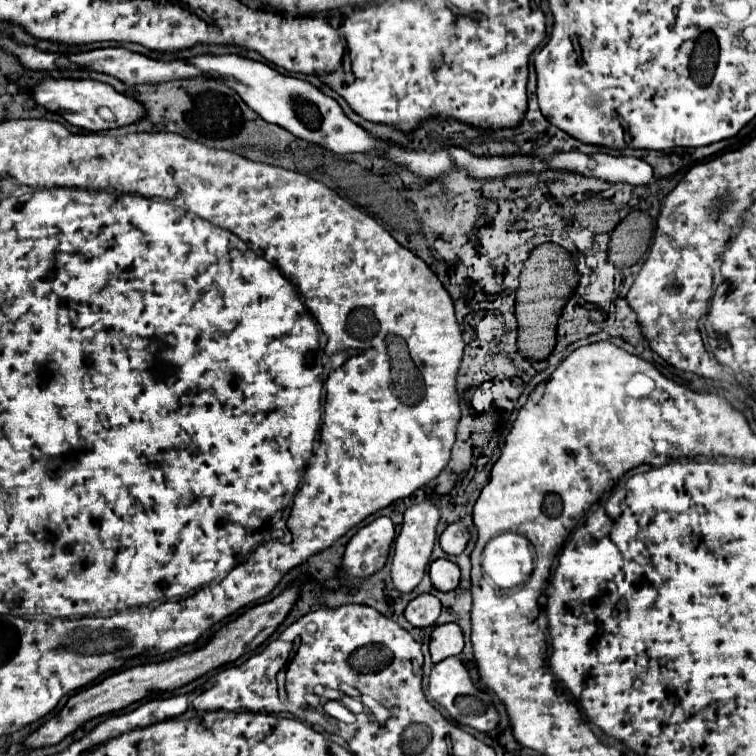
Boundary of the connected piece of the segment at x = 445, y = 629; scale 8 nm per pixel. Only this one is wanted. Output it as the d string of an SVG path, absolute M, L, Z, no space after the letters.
M453 622L435 626L435 630L431 634L429 650L431 650L431 658L433 658L435 664L439 660L449 658L449 656L461 654L461 650L463 650L463 632L461 632L461 628Z

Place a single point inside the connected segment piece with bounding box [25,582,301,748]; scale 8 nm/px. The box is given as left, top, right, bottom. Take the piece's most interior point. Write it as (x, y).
(250, 630)

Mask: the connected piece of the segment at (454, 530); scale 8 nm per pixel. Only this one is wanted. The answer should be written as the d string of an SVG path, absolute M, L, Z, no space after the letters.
M455 522L455 524L449 524L449 526L447 526L447 530L441 534L439 542L441 542L441 548L443 548L447 554L459 556L459 554L465 550L469 538L471 538L469 528L463 526L463 524L459 524L459 522Z

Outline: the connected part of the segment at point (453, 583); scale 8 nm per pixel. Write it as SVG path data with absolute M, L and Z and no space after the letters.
M447 558L435 560L429 568L429 576L437 590L449 592L459 586L459 566Z

